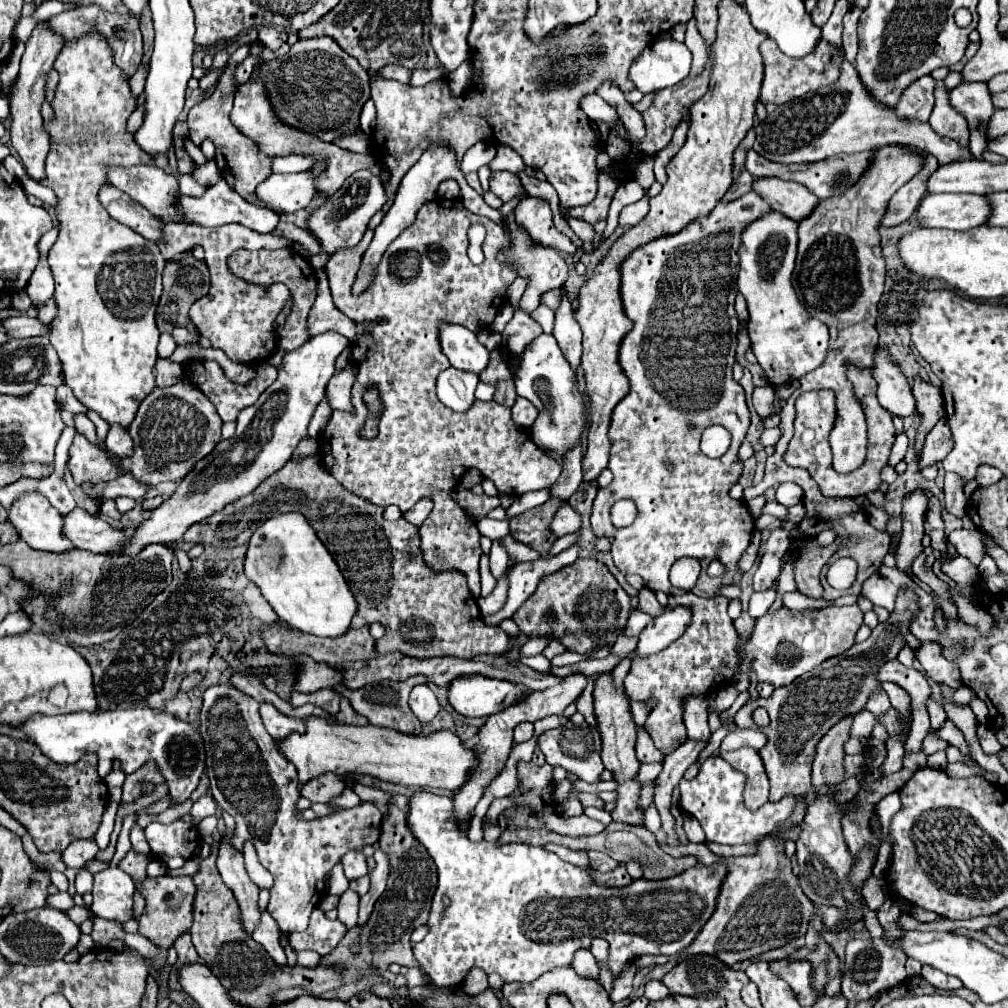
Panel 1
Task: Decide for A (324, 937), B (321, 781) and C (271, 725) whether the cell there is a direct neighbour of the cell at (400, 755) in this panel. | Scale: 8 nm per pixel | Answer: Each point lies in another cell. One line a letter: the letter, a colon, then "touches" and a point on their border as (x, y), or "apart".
A: touches (291, 763)
B: touches (322, 774)
C: touches (295, 731)

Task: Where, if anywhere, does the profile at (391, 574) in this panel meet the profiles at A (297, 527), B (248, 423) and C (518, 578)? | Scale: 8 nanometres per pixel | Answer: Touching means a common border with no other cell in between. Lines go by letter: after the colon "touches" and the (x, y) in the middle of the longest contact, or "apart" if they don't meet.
A: touches (321, 543)
B: touches (238, 499)
C: touches (486, 623)

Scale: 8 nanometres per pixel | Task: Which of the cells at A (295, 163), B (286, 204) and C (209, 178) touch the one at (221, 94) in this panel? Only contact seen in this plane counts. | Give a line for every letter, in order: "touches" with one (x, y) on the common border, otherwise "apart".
A: touches (271, 165)
B: touches (256, 190)
C: touches (218, 167)

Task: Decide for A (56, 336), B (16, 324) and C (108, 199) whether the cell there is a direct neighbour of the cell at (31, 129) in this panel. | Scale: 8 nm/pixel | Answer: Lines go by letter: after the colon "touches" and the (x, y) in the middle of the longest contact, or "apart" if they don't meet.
A: touches (48, 151)
B: apart
C: apart

